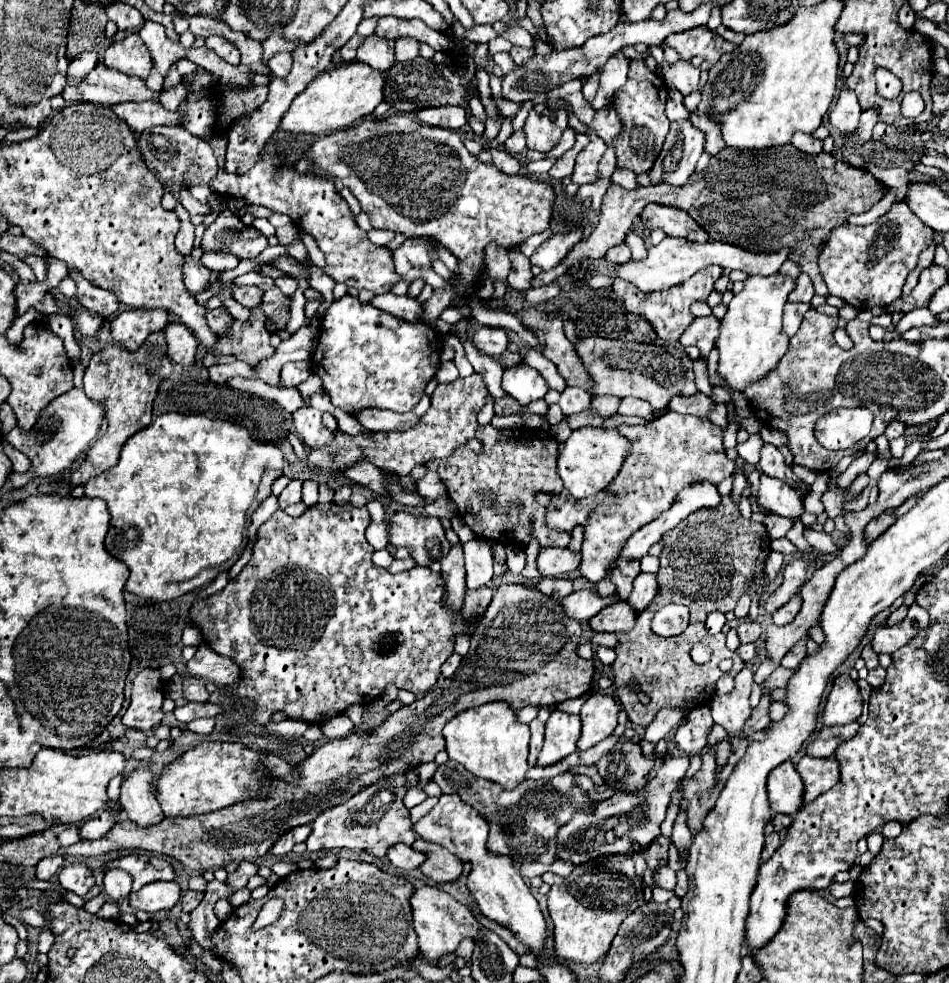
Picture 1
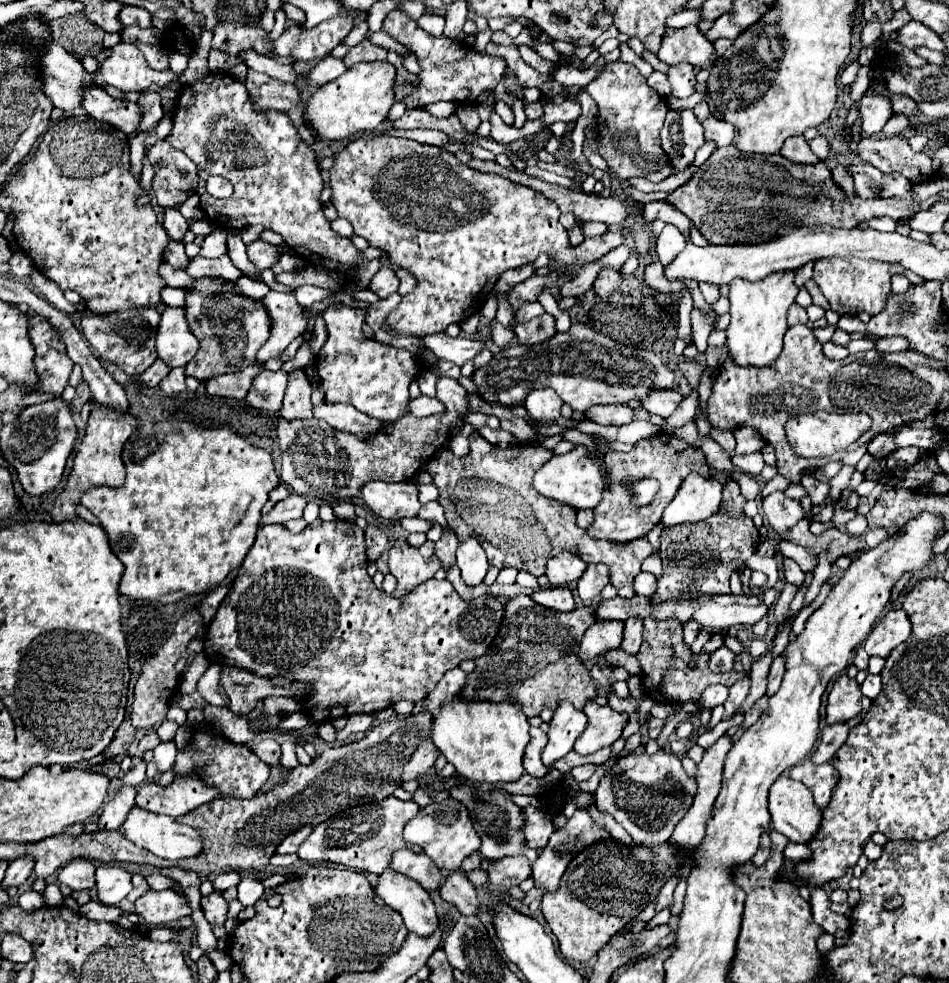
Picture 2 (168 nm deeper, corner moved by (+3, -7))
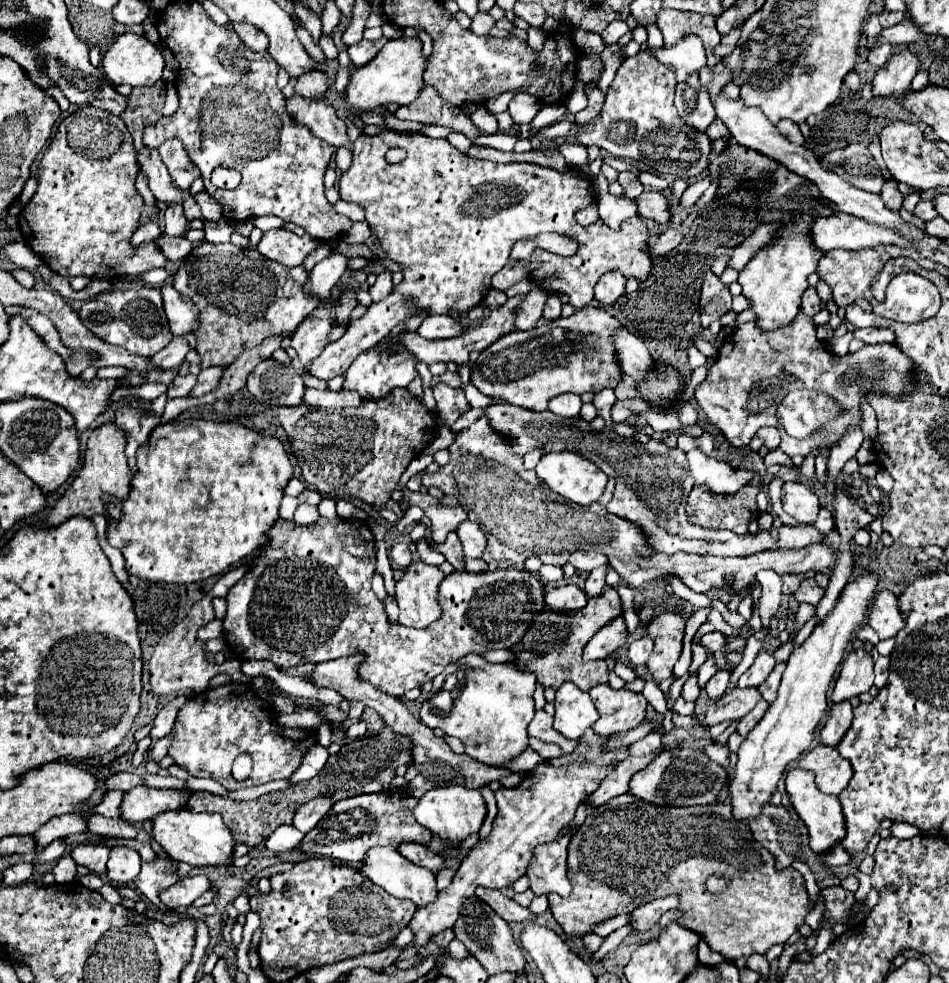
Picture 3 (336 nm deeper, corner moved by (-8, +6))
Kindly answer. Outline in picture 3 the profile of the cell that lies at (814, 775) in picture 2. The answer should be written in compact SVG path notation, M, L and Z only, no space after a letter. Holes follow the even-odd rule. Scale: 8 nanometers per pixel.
M818 745L810 753L806 753L798 765L802 769L808 769L816 775L816 785L822 793L838 795L842 789L846 789L850 777L852 777L852 765L848 759L844 759L836 747Z

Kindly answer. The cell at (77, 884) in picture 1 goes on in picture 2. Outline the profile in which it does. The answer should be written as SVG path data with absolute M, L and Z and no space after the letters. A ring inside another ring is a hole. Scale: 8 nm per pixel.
M73 860L59 870L59 882L67 884L73 892L91 890L95 886L95 866L89 860Z

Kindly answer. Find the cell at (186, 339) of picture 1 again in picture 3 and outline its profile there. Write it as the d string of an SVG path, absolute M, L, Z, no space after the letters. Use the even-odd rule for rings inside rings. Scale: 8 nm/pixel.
M172 285L162 287L162 297L172 335L184 337L200 327L200 311L188 297L180 295Z

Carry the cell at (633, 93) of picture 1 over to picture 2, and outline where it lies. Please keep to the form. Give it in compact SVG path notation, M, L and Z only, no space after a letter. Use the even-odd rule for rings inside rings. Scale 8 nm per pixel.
M611 62L605 70L591 80L585 90L599 106L597 116L597 144L599 154L605 158L609 170L627 180L633 176L647 178L649 182L661 182L673 174L669 160L663 160L663 148L659 142L659 130L663 128L665 114L669 110L667 100L661 98L639 74L633 64Z

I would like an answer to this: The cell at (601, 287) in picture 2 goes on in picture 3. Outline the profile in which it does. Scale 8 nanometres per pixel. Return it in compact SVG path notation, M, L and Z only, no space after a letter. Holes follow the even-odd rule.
M608 271L596 283L594 299L604 305L610 305L610 303L616 303L616 299L624 293L626 293L626 277L620 271Z

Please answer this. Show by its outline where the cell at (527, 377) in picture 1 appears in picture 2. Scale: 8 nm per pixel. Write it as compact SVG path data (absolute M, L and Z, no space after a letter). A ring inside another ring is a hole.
M551 388L533 390L525 400L525 410L541 422L555 422L561 416L561 398Z

